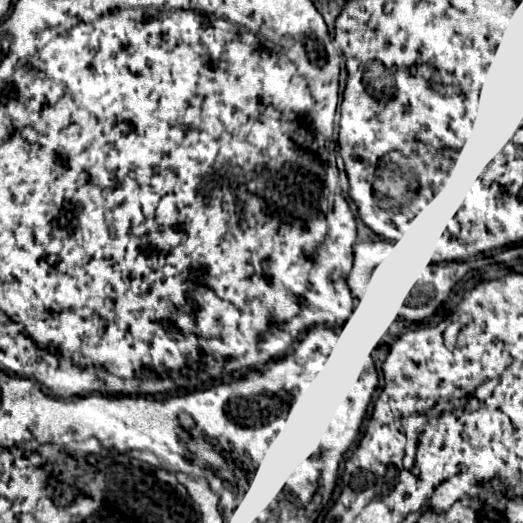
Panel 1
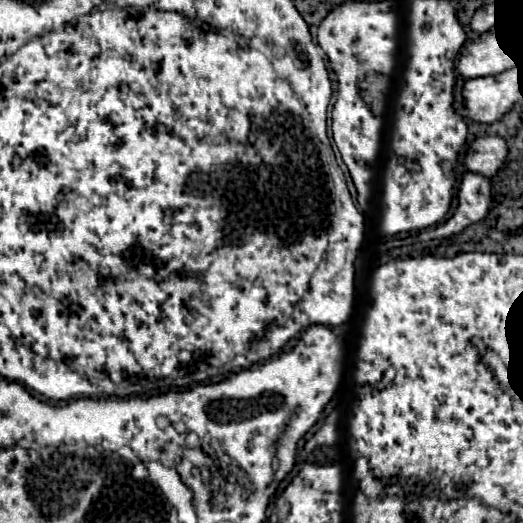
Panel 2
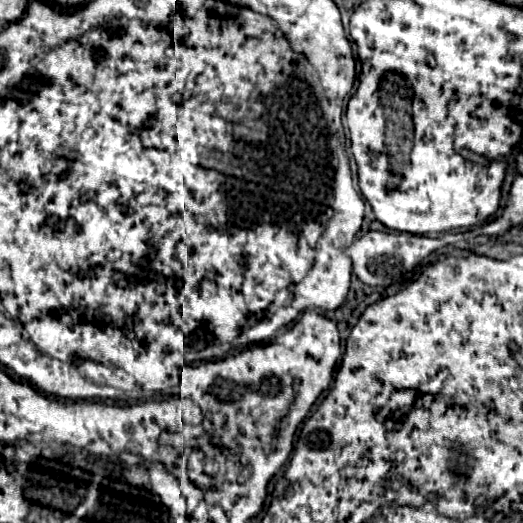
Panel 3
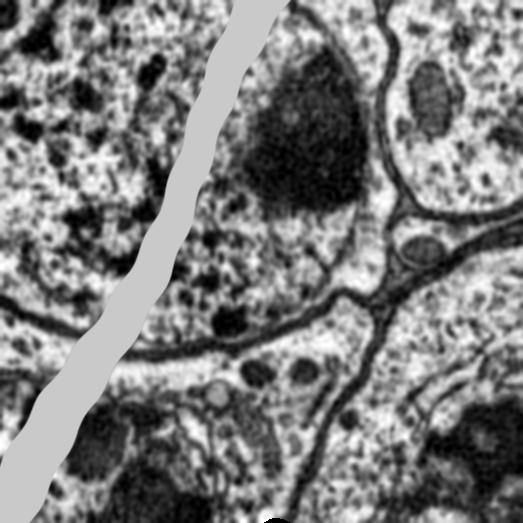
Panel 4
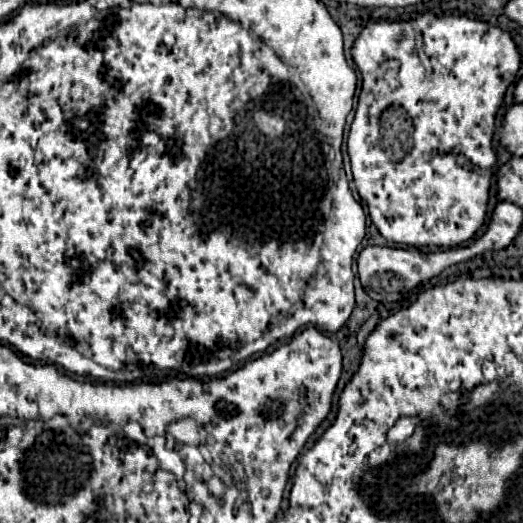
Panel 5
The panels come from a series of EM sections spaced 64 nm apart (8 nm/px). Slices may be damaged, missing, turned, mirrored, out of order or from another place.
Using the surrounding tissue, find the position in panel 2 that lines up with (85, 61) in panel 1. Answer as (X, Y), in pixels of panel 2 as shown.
(64, 60)

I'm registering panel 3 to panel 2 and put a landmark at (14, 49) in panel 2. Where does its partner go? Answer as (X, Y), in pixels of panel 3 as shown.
(46, 49)

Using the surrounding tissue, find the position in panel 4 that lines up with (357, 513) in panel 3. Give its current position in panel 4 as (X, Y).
(385, 491)

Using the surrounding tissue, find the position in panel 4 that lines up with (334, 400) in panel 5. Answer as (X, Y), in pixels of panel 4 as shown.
(367, 366)

